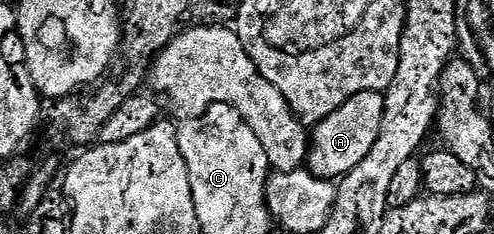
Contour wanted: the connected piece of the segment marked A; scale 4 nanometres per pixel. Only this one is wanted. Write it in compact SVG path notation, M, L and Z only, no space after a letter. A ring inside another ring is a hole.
M376 90L352 96L336 112L313 127L308 138L308 170L317 178L338 180L360 164L378 138L384 108L383 95Z

